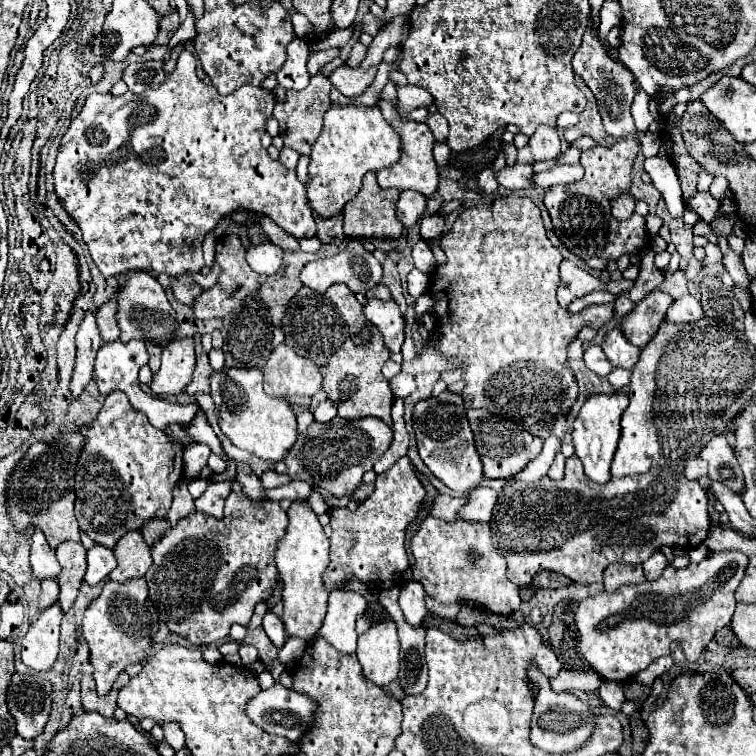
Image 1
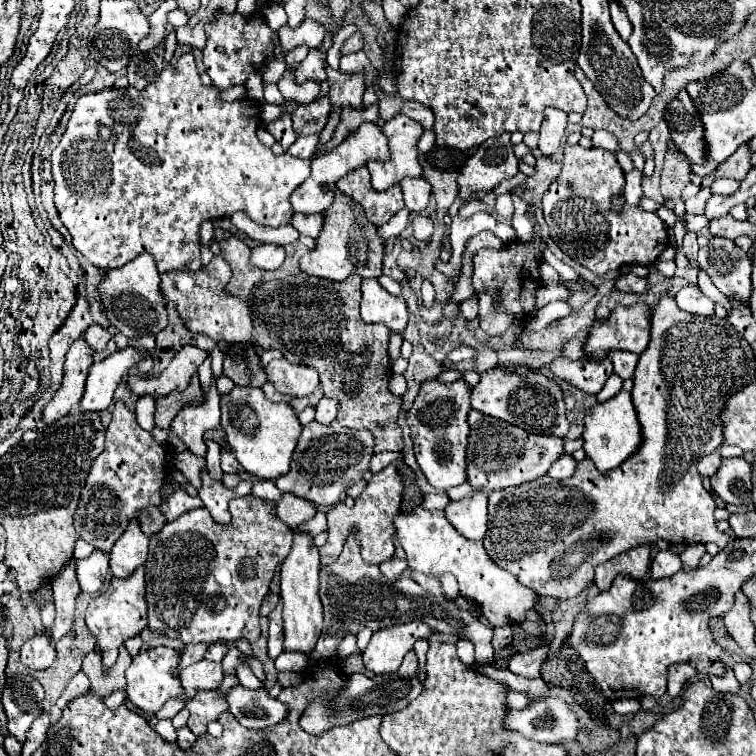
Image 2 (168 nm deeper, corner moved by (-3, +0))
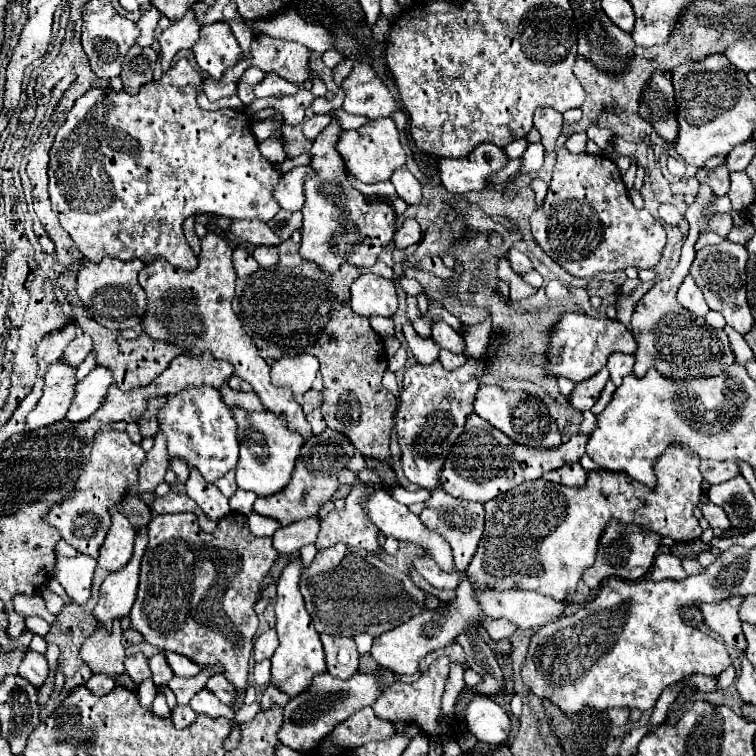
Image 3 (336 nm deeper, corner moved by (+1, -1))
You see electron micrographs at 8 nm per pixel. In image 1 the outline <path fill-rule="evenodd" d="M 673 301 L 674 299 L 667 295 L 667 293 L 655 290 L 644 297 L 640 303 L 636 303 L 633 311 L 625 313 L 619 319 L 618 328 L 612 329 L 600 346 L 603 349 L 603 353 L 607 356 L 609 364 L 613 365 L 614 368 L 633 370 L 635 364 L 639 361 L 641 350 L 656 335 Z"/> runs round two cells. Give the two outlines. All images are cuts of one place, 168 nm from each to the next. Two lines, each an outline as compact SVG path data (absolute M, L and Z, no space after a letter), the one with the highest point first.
M652 291L640 303L636 303L633 311L619 319L618 328L621 328L629 343L642 350L656 335L673 301L667 293Z
M621 328L612 329L604 339L600 347L609 364L614 368L633 370L639 361L641 349L625 339Z

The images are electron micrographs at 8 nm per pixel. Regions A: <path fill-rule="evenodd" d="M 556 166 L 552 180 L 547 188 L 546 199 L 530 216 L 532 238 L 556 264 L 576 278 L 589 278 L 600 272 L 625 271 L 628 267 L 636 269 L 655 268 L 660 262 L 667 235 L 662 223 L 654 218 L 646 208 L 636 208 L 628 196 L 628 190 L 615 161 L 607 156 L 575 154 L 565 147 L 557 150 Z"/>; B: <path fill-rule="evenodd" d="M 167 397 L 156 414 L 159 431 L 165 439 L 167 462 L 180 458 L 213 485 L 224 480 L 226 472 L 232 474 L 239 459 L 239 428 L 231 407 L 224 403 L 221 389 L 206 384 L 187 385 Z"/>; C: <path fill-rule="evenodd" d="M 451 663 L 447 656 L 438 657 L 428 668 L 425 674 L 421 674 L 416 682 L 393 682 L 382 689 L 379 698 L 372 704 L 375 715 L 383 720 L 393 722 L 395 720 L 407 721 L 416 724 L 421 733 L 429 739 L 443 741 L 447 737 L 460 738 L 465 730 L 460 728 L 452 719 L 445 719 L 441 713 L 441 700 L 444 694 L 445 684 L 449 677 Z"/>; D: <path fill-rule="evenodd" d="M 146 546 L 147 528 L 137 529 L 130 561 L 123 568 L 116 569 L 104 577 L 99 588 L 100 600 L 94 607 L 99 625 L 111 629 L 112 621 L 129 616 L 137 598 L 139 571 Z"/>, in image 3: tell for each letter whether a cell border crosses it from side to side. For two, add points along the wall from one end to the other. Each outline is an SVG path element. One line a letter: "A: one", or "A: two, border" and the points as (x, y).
A: one
B: one
C: one
D: one

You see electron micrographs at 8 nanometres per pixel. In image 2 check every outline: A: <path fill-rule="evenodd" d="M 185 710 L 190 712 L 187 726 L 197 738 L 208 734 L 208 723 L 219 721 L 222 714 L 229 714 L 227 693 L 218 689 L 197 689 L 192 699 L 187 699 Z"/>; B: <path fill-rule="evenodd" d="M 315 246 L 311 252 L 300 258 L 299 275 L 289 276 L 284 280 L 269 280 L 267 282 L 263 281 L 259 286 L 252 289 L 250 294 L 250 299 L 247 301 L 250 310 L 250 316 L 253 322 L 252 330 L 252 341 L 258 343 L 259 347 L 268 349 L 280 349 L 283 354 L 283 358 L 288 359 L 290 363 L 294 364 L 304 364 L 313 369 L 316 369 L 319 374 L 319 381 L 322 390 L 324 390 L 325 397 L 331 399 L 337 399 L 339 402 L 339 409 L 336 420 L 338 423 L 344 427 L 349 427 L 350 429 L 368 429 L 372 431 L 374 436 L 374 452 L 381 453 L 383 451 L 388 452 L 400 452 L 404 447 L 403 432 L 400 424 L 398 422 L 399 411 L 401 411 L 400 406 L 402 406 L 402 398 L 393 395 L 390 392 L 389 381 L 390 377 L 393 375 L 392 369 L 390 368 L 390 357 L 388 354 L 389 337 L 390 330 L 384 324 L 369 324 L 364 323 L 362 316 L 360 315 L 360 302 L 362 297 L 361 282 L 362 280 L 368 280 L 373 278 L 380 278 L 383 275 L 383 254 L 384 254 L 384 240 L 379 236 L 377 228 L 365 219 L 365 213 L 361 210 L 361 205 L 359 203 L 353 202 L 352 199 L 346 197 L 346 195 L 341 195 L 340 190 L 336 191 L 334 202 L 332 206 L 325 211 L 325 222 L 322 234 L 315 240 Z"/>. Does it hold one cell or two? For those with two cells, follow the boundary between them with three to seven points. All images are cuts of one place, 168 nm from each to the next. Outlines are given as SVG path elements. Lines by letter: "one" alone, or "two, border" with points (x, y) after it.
A: one
B: two, border (301, 273), (337, 281), (343, 280), (350, 273), (354, 273), (362, 279)

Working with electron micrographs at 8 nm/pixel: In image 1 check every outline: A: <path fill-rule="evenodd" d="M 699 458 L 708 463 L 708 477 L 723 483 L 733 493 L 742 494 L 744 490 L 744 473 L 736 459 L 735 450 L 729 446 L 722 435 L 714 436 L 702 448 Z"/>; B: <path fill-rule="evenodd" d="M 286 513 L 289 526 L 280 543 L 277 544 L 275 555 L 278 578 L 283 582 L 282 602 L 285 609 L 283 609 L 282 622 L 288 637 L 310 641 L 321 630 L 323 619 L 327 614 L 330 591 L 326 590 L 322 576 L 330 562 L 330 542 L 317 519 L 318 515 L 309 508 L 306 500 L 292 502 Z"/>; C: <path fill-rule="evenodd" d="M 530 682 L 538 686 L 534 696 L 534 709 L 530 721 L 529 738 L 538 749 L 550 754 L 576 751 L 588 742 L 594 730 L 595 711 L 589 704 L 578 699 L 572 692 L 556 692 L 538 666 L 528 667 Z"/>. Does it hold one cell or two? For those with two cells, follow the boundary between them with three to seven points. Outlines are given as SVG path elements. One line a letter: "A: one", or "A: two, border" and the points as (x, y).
A: one
B: one
C: one

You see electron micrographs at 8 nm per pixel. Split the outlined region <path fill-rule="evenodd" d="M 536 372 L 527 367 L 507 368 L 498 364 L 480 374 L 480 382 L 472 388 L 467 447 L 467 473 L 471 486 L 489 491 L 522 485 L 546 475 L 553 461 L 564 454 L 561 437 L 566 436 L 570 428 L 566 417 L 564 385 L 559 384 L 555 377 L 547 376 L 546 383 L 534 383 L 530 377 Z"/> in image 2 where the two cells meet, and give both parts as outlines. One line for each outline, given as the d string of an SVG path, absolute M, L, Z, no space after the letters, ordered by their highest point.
M500 364L480 374L480 382L472 388L471 408L485 415L491 415L524 428L536 435L564 437L569 432L570 422L566 417L564 385L559 380L546 376L546 383L534 383L530 377L537 370L516 366L503 367Z
M470 409L468 424L468 482L482 491L506 489L542 477L550 470L553 461L564 454L561 437L532 434L477 409Z

